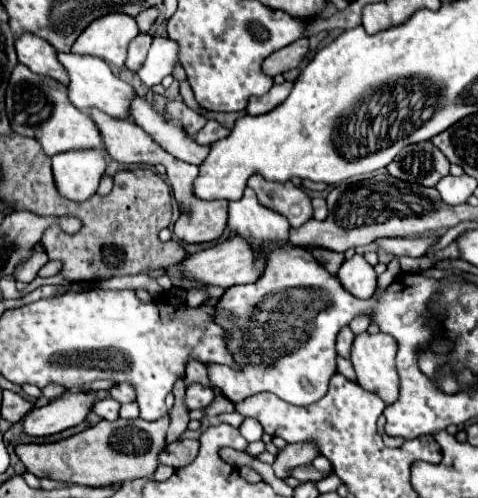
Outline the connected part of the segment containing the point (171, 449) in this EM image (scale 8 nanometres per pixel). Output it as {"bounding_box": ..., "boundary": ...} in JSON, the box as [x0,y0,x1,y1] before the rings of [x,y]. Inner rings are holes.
{"bounding_box":[158,440,200,468],"boundary":[[[176,440],[160,452],[158,462],[166,464],[166,466],[172,466],[172,468],[182,468],[196,458],[198,448],[200,448],[198,440]]]}

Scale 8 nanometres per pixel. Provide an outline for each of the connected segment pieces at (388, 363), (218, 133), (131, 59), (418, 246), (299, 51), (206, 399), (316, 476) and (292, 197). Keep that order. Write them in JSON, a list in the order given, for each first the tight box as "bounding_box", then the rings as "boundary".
[{"bounding_box":[350,332,400,406],"boundary":[[[376,332],[376,334],[360,334],[354,338],[354,344],[352,344],[352,356],[350,356],[350,362],[354,364],[354,370],[356,370],[356,376],[358,376],[358,384],[380,396],[388,406],[394,404],[398,400],[398,390],[400,390],[400,382],[398,382],[398,372],[396,372],[396,352],[398,352],[398,344],[394,342],[392,336],[384,334],[384,332]]]},{"bounding_box":[194,120,228,146],"boundary":[[[208,120],[208,124],[194,136],[194,140],[198,144],[208,146],[208,144],[220,140],[220,138],[226,138],[226,136],[228,136],[228,130],[224,126],[220,126],[216,120]]]},{"bounding_box":[126,34,152,72],"boundary":[[[138,34],[128,48],[128,58],[126,58],[126,68],[130,72],[138,72],[140,66],[144,64],[144,58],[148,54],[148,48],[152,44],[152,36],[150,34]]]},{"bounding_box":[376,238,434,256],"boundary":[[[380,238],[376,242],[378,248],[394,254],[394,256],[422,256],[426,248],[434,242],[434,238]]]},{"bounding_box":[262,38,308,76],"boundary":[[[300,38],[288,46],[272,52],[268,58],[264,58],[262,70],[268,76],[276,76],[286,70],[292,70],[300,64],[300,60],[306,56],[306,52],[308,52],[308,38]]]},{"bounding_box":[186,384,214,410],"boundary":[[[190,384],[186,390],[186,404],[190,410],[200,410],[208,406],[214,398],[214,390],[204,384]]]},{"bounding_box":[290,464,326,482],"boundary":[[[308,464],[308,466],[298,466],[296,470],[290,470],[290,476],[296,478],[296,480],[300,480],[300,482],[306,482],[306,480],[316,480],[316,482],[318,482],[318,480],[324,478],[326,474],[314,470],[314,466]]]},{"bounding_box":[248,174,312,228],"boundary":[[[256,174],[248,180],[248,186],[256,192],[262,206],[286,216],[292,228],[302,226],[312,218],[310,198],[292,182],[268,182]]]}]

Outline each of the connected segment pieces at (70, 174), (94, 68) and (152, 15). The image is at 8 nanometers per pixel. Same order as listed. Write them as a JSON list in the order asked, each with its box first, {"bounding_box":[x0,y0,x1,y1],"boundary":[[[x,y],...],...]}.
[{"bounding_box":[52,150,106,202],"boundary":[[[70,150],[52,156],[56,190],[70,202],[84,202],[96,194],[106,170],[104,150]]]},{"bounding_box":[58,54,136,120],"boundary":[[[58,54],[60,64],[68,70],[70,74],[70,82],[68,82],[68,94],[70,94],[70,102],[82,110],[88,112],[92,108],[102,110],[104,114],[112,116],[112,118],[120,118],[120,120],[132,120],[132,116],[128,114],[128,106],[132,104],[132,98],[136,98],[136,90],[122,82],[120,78],[116,78],[110,70],[110,66],[96,58],[96,56],[80,56],[80,54]]]},{"bounding_box":[136,8,160,32],"boundary":[[[148,8],[148,10],[140,12],[140,14],[136,16],[136,24],[138,24],[140,32],[148,32],[148,30],[150,30],[150,26],[156,22],[156,18],[158,18],[158,16],[160,16],[158,8]]]}]

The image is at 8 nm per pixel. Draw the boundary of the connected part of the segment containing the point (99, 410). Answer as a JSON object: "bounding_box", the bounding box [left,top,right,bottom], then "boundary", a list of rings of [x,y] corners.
{"bounding_box":[92,398,120,420],"boundary":[[[104,398],[104,400],[98,400],[92,408],[100,418],[104,420],[118,420],[120,418],[120,402],[112,400],[112,398]]]}

